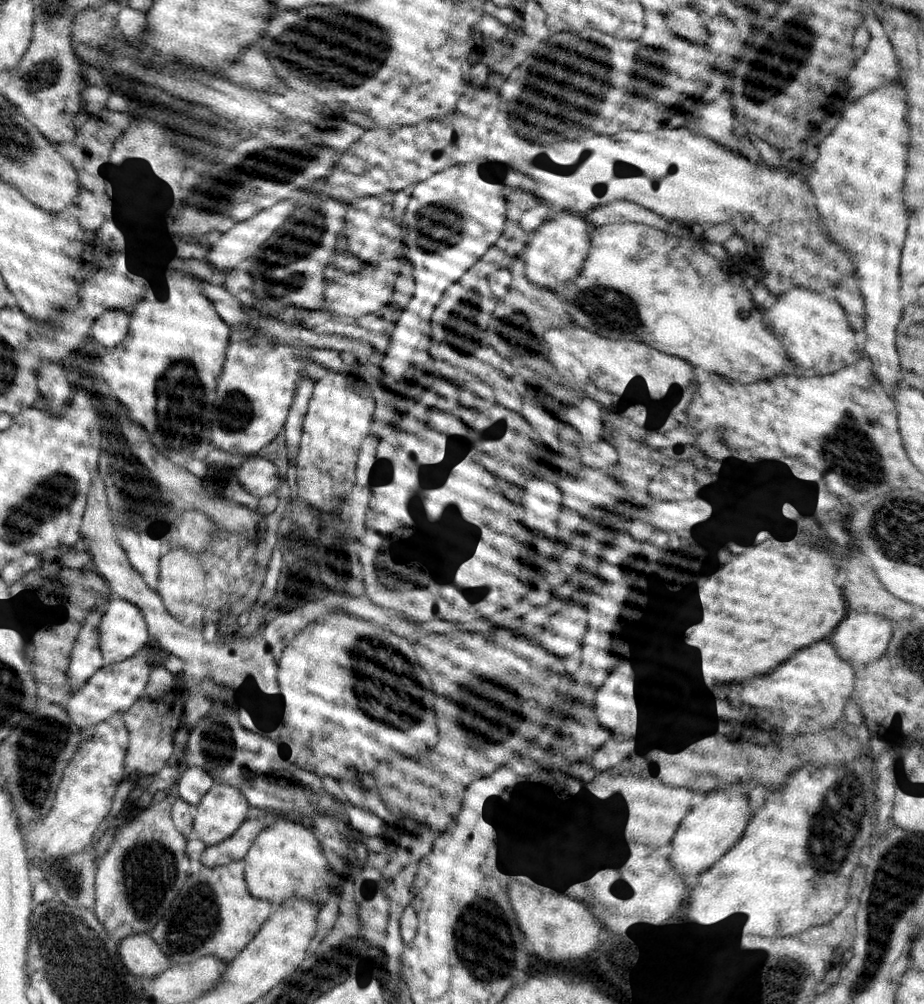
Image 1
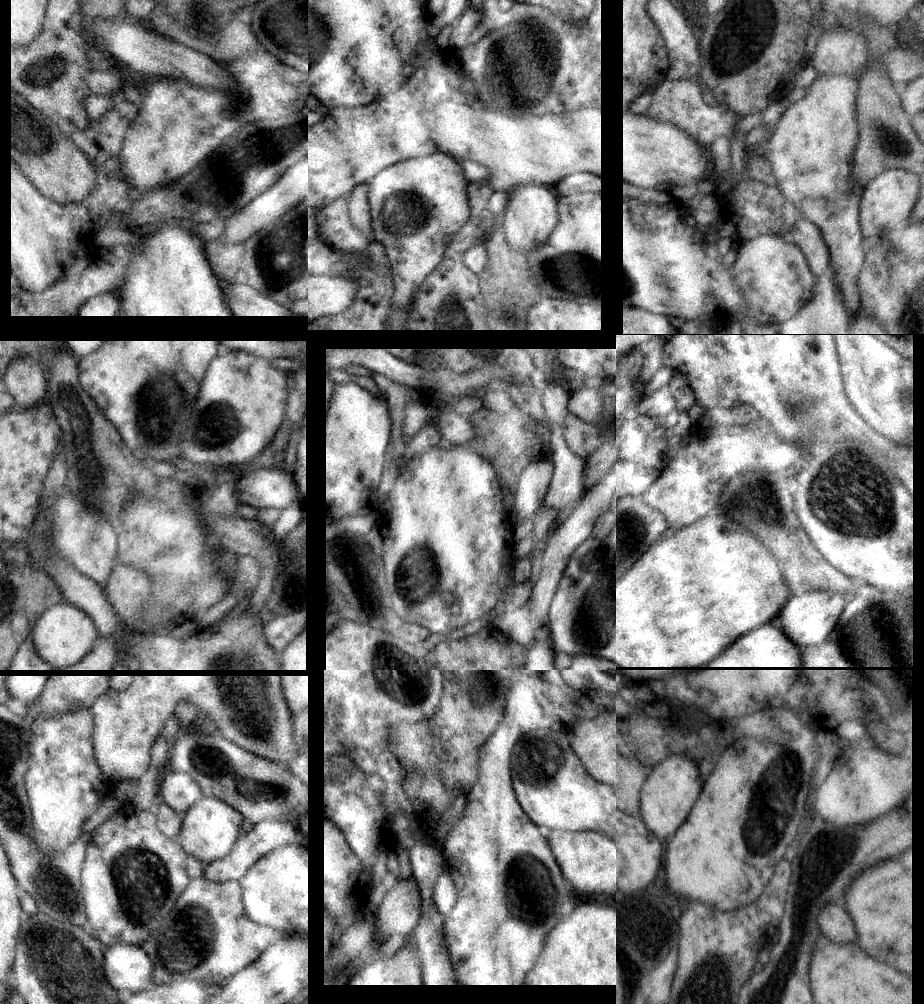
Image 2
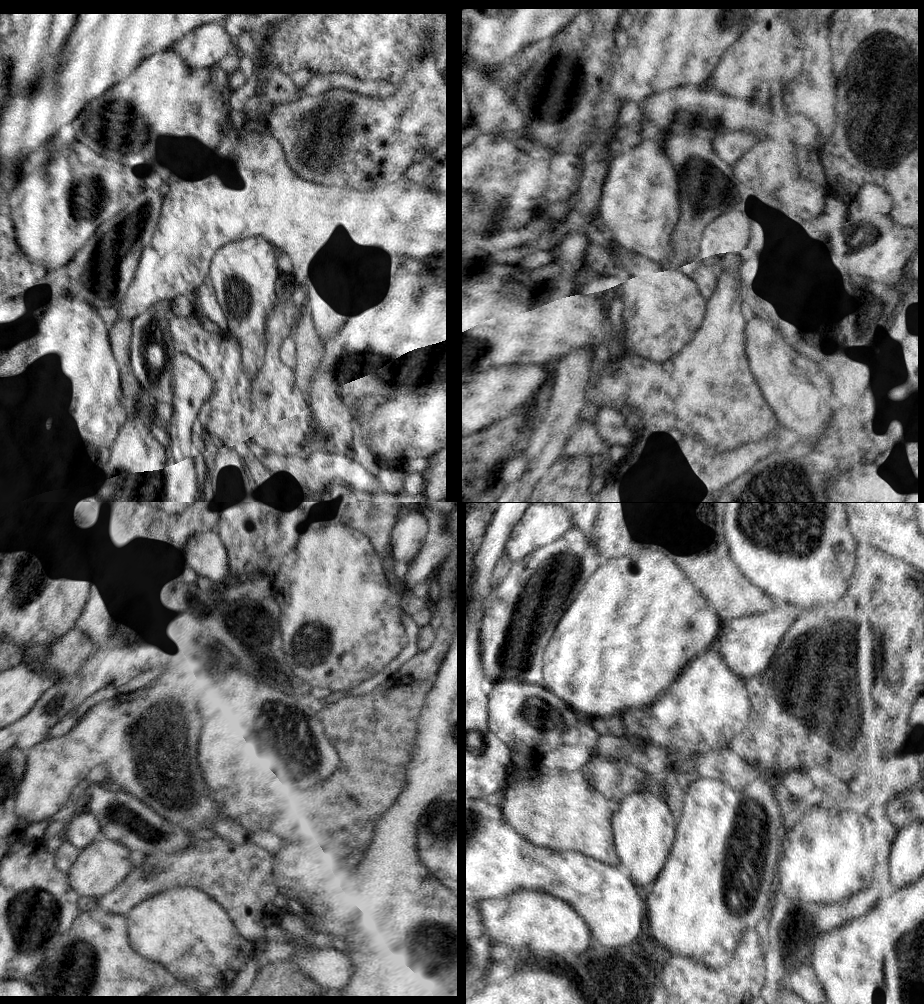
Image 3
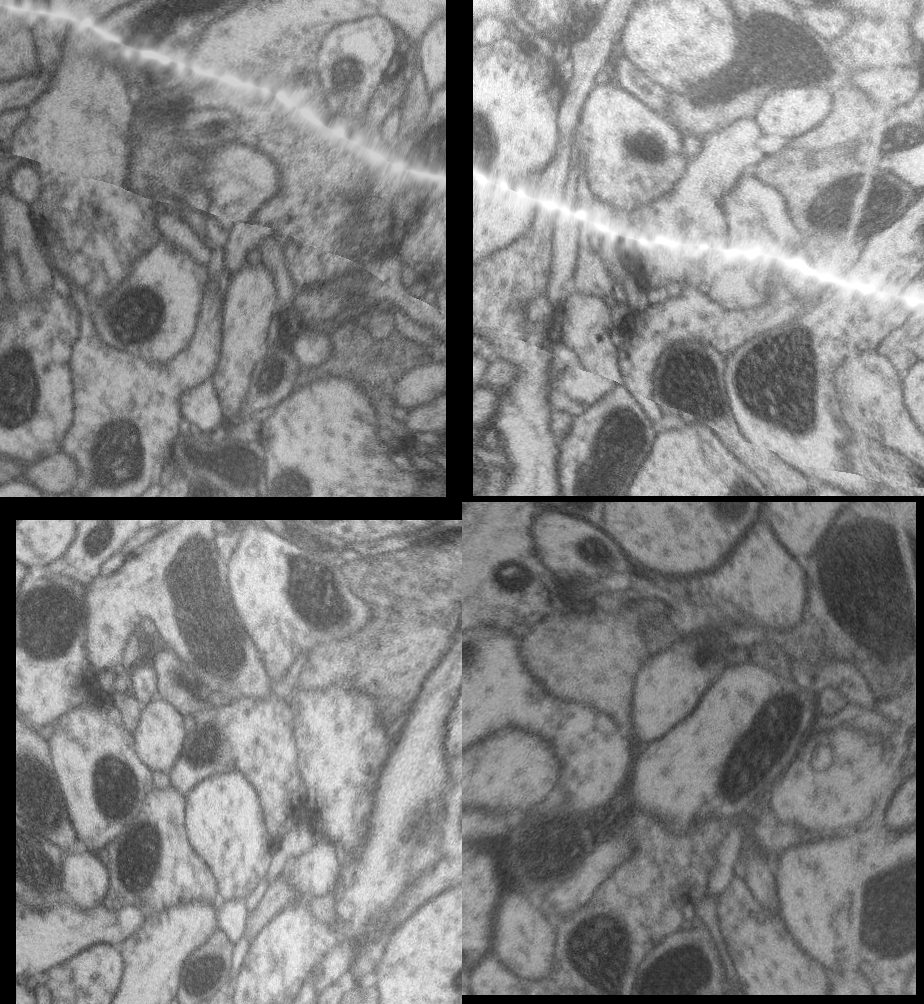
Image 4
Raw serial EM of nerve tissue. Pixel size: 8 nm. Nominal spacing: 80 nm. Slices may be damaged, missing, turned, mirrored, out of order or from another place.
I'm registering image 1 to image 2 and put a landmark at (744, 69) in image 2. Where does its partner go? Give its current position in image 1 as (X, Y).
(783, 91)

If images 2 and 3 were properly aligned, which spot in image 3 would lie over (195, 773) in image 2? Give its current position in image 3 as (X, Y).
(99, 818)

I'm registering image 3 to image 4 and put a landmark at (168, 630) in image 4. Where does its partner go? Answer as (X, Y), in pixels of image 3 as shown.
(122, 780)

